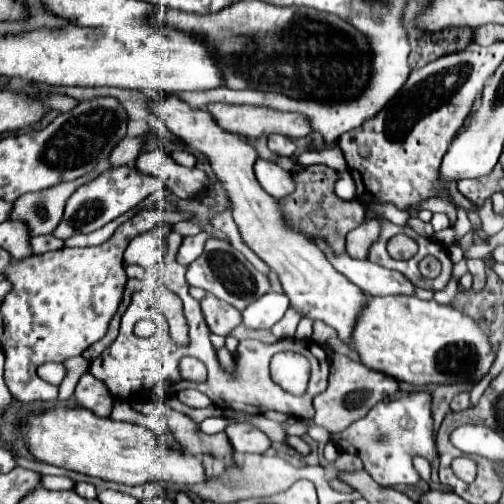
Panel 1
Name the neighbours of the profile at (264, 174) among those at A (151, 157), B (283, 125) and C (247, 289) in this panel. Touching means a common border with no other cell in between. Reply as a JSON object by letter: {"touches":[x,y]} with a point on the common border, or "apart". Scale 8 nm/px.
{"A":"apart","B":"apart","C":"apart"}

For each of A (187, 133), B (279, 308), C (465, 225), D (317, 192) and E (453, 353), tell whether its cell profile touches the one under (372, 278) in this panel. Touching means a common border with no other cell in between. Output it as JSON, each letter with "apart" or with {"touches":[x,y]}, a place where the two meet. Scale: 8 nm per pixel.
{"A":{"touches":[338,270]},"B":"apart","C":"apart","D":{"touches":[328,246]},"E":{"touches":[391,295]}}

